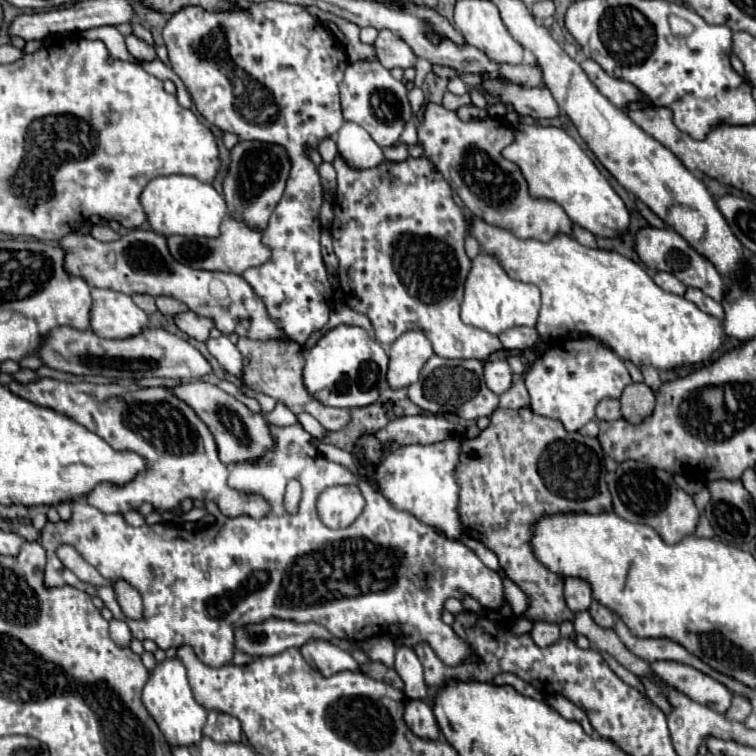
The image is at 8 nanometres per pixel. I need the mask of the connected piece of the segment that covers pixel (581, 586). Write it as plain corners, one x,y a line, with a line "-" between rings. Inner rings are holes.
567,577
565,579
565,601
567,601
567,607
575,613
589,609
591,601
593,601
589,583
579,577

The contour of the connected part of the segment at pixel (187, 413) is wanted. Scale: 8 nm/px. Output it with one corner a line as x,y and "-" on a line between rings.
39,379
27,385
11,381
9,389
35,405
49,407
77,421
79,425
85,425
89,431
103,437
115,451
133,451
147,461
147,469
137,473
129,483
101,483
85,497
89,505
103,513
107,509
105,501
111,513
127,513
131,509
139,509
141,503
151,503
157,511
171,511
187,497
215,501
221,513
227,517
249,515
253,519
261,519
271,509
269,503
257,493
229,489
225,481
227,465
217,457
217,445
211,431
187,403
181,403
175,395
161,387
137,389
119,397
119,385
115,383
95,385
87,381
67,383

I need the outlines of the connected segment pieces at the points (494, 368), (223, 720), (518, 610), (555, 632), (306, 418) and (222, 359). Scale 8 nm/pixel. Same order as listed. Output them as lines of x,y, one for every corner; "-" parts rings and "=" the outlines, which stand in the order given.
505,359
485,363
485,381
493,393
497,393
497,395
505,393
513,381
513,371
511,371
509,363
=
211,711
209,717
207,717
203,735
211,737
213,741
219,741
219,743
241,741
241,723
239,723
239,719
233,717
233,715
=
505,579
503,585
505,585
505,599
511,603
515,615
525,613
529,609
529,597
511,579
=
537,621
533,631
531,631
533,641
539,647
547,647
551,643
555,643
561,635
559,635
559,625
557,623
545,623
545,621
=
301,413
301,415
297,415
297,419
299,419
299,423
303,425
303,429
305,429
309,435
313,435
313,437
317,437
317,439
329,435
329,431
327,431
315,417
311,417
309,413
=
221,335
221,337
209,339
207,341
207,349
233,377
243,381
243,369
245,369
243,367
243,357
241,357
241,353
239,353
235,343
231,343
225,335

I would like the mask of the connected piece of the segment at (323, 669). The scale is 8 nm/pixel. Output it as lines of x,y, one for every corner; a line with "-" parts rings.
309,641
299,647
305,661
315,667
323,677
331,677
341,671
361,671
361,665
353,659
351,653
327,643
327,641

